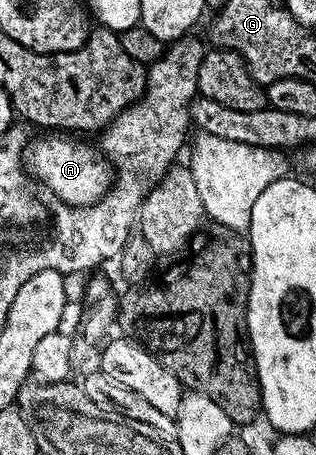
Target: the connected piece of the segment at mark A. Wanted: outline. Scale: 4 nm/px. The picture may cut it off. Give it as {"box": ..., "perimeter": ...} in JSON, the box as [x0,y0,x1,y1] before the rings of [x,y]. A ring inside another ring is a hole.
{"box":[27,133,115,207],"perimeter":[[[53,133],[50,139],[37,139],[28,144],[27,167],[34,179],[42,182],[70,207],[89,207],[109,191],[115,175],[96,146],[76,143],[76,138]]]}

